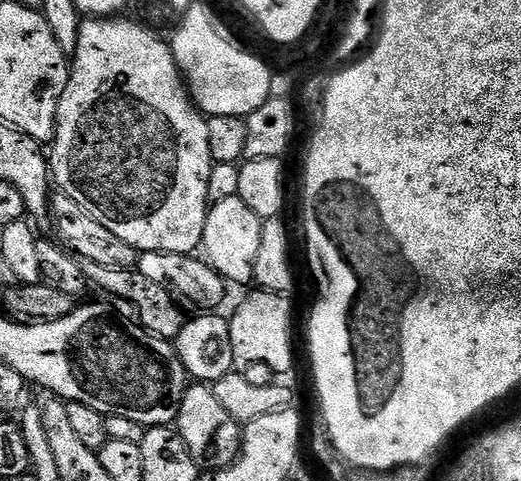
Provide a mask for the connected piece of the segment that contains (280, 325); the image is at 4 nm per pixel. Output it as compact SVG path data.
M256 291L233 313L230 313L230 343L234 343L235 368L247 370L247 365L261 365L284 373L292 365L292 305L287 296Z

